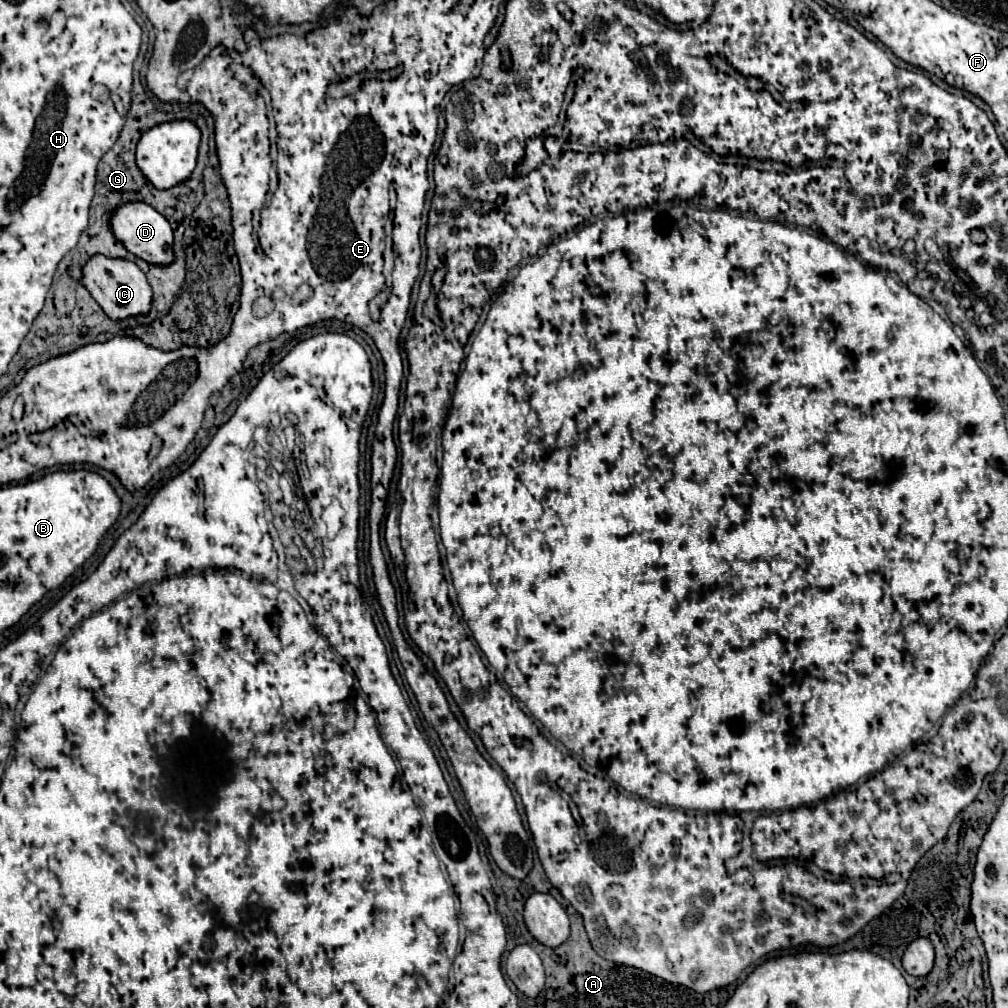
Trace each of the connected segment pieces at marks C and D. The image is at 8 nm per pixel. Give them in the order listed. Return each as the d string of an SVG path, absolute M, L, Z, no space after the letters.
M95 255L83 267L83 285L89 289L93 299L99 303L99 307L105 311L105 315L111 321L119 321L135 315L147 315L151 309L151 299L153 299L151 285L145 273L133 261Z
M131 201L119 209L115 209L113 217L113 233L115 237L139 259L147 261L149 265L171 265L175 261L175 253L173 253L173 231L169 221L151 205L143 203L143 201Z

